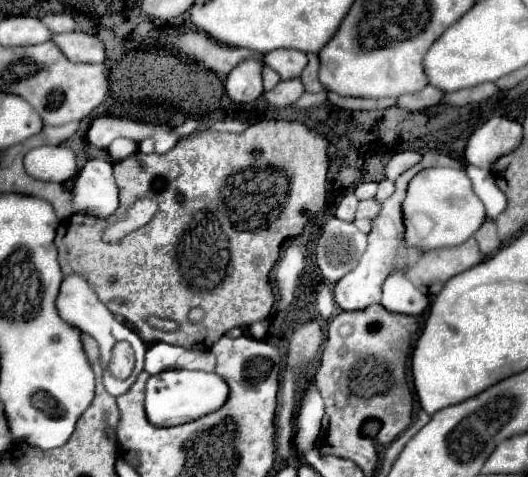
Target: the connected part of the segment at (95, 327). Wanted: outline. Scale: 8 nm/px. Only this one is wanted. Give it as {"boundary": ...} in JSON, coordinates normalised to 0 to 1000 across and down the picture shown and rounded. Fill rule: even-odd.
{"boundary":[[[133,574],[133,579],[121,583],[117,604],[114,604],[114,616],[110,616],[110,629],[106,629],[106,646],[110,646],[110,658],[114,658],[114,667],[117,667],[121,675],[129,675],[129,679],[152,688],[155,696],[170,700],[170,704],[186,717],[189,742],[193,742],[193,763],[197,763],[197,809],[201,809],[201,818],[205,818],[212,830],[239,826],[239,822],[250,813],[250,805],[258,801],[261,784],[273,776],[277,721],[265,713],[265,704],[261,704],[250,688],[242,688],[239,679],[231,679],[231,675],[223,675],[223,671],[216,667],[216,658],[182,625],[178,608],[167,600],[167,591],[163,591],[152,574]],[[227,713],[246,717],[246,725],[254,730],[254,742],[258,742],[258,767],[254,767],[254,780],[250,780],[250,788],[246,788],[242,797],[220,797],[220,792],[212,792],[212,788],[205,784],[205,776],[201,776],[201,763],[205,763],[205,755],[208,755],[208,734],[212,734],[212,725],[216,725],[220,717],[227,717]]]}

